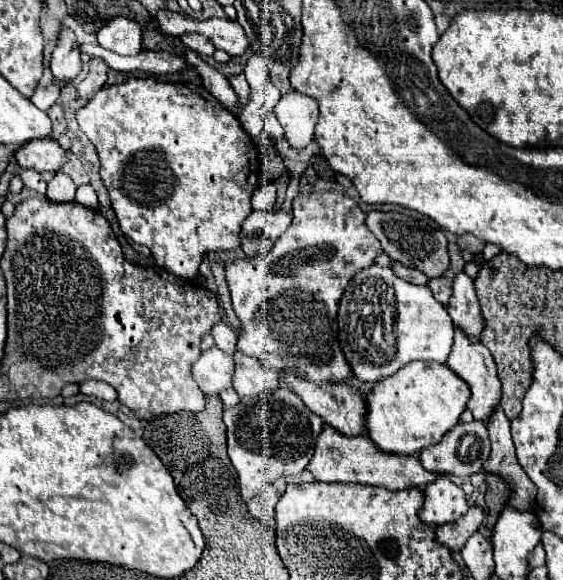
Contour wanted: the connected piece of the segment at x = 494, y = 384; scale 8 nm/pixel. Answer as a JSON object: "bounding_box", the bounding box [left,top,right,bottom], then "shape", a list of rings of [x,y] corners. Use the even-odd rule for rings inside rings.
{"bounding_box":[445,329,501,423],"shape":[[[455,329],[453,351],[447,357],[445,365],[469,385],[471,397],[467,401],[467,409],[473,413],[473,419],[481,421],[481,423],[487,423],[491,419],[491,415],[495,413],[495,409],[499,407],[499,401],[501,401],[501,381],[497,377],[497,367],[493,363],[493,357],[491,357],[489,349],[485,349],[483,343],[471,343],[467,339],[467,335],[463,335],[459,329]]]}

